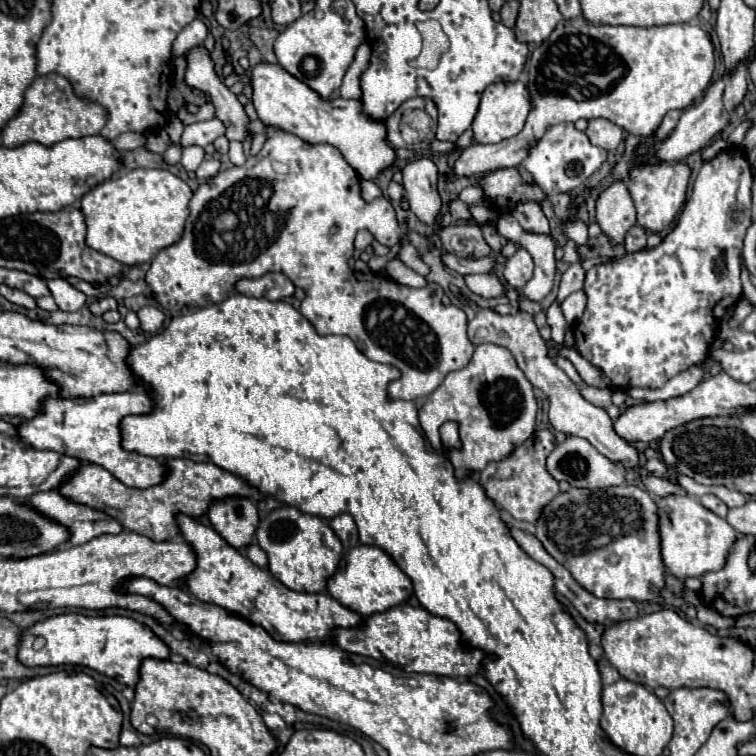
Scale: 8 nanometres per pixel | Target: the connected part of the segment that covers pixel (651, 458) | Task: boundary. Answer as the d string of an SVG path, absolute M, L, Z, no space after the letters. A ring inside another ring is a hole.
M652 447L644 449L644 457L646 457L646 467L648 467L648 469L650 469L654 475L668 477L668 473L666 473L666 465L660 461L658 453L656 453Z

